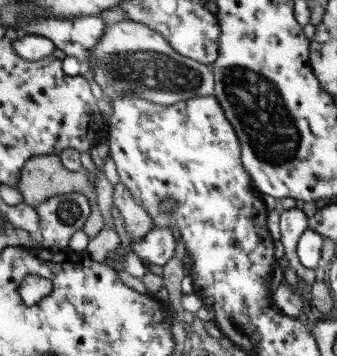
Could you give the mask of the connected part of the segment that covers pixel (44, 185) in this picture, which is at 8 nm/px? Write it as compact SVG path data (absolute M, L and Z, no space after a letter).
M34 155L30 157L20 169L20 178L16 183L16 188L21 194L22 202L27 205L39 205L43 199L49 199L54 195L61 195L69 192L82 193L89 200L89 215L81 227L89 240L93 238L102 228L103 218L96 203L96 193L94 184L87 174L82 171L67 171L60 162L58 155Z

